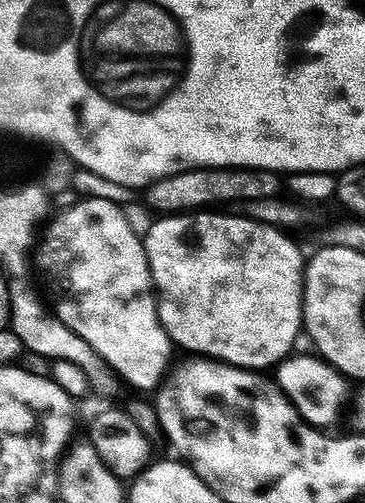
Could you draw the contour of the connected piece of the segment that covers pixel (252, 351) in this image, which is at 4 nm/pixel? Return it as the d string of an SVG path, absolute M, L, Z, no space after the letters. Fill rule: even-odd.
M198 210L193 214L166 214L161 218L158 218L158 221L155 222L154 225L151 226L147 232L144 232L144 243L146 245L146 257L148 258L148 266L150 267L150 279L156 289L156 299L158 302L158 317L160 318L160 322L164 326L164 330L170 336L171 341L175 345L178 344L183 348L184 351L190 352L186 354L193 354L198 358L209 358L211 360L215 360L217 362L221 362L223 364L231 364L232 366L236 366L237 368L248 368L251 370L270 370L277 365L278 361L285 360L287 356L291 355L294 343L298 340L298 332L303 331L304 325L302 322L302 281L304 279L304 255L302 256L302 252L297 248L296 245L293 244L292 241L289 240L287 233L278 227L274 227L272 225L262 224L259 220L251 220L249 216L245 214L239 214L239 216L229 216L229 211L226 210Z

